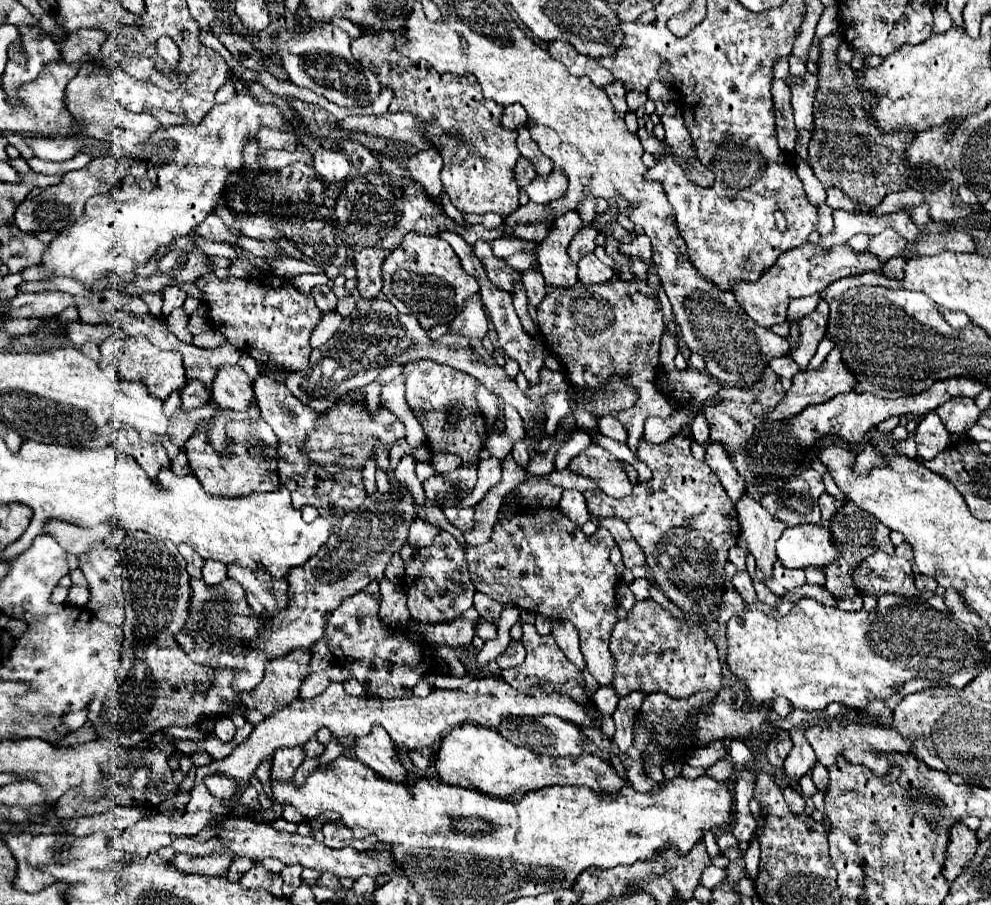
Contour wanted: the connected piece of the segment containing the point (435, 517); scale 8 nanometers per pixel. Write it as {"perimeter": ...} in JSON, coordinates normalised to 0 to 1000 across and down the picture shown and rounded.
{"perimeter":[[[418,557],[419,561],[422,565],[422,570],[424,572],[430,573],[434,578],[444,581],[446,586],[449,586],[456,590],[462,599],[466,602],[467,606],[472,603],[467,590],[464,586],[460,585],[449,571],[446,566],[446,562],[442,559],[424,559]]]}

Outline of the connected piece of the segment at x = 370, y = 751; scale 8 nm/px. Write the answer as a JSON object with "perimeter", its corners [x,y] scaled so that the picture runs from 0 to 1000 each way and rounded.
{"perimeter":[[[379,801],[379,806],[375,806],[375,810],[371,810],[367,814],[359,814],[357,832],[363,843],[371,845],[383,859],[390,859],[396,863],[406,863],[406,865],[410,863],[412,854],[402,839],[396,817],[381,801]]]}

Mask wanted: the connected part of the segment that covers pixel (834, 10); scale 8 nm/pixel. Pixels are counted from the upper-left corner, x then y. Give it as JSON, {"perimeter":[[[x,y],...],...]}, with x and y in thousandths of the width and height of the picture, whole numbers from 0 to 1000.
{"perimeter":[[[844,6],[842,8],[834,8],[831,14],[829,14],[829,19],[827,19],[827,23],[825,23],[825,32],[823,32],[823,41],[821,41],[823,48],[831,39],[846,34],[846,30],[848,30],[848,10]]]}

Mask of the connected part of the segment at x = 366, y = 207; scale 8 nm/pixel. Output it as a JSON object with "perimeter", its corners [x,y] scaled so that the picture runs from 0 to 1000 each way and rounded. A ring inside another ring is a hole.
{"perimeter":[[[373,191],[363,193],[349,202],[339,220],[339,240],[341,246],[347,251],[349,269],[353,269],[357,277],[357,291],[361,297],[361,322],[367,330],[379,330],[385,322],[385,291],[392,284],[392,280],[406,266],[406,262],[414,255],[424,260],[440,260],[444,253],[456,253],[460,255],[470,269],[478,271],[480,266],[494,266],[507,262],[509,253],[496,253],[492,255],[486,249],[460,249],[444,229],[436,224],[436,220],[428,213],[428,209],[408,196],[396,196],[394,191]],[[392,200],[398,200],[398,204],[406,204],[408,211],[404,218],[400,218],[392,209]]]}

